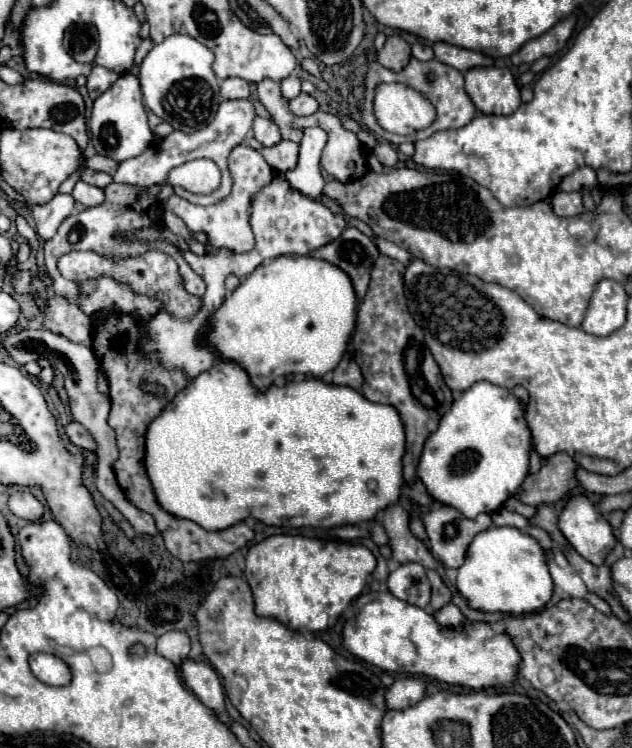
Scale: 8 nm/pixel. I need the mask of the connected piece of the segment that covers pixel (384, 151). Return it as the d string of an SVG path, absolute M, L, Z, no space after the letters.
M379 144L373 150L373 154L381 160L383 166L395 166L397 164L397 152L395 152L395 148L391 144Z

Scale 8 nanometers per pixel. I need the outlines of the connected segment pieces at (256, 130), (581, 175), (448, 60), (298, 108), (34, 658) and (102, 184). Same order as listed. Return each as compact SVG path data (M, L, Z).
M257 116L253 120L253 136L263 144L263 146L273 146L281 140L281 134L279 134L279 128L273 120L269 118L261 118Z
M585 166L585 168L579 168L577 172L565 176L559 184L559 190L563 192L573 192L573 190L579 190L579 188L597 188L601 186L599 180L597 180L597 174L593 168Z
M437 42L433 46L435 50L435 58L443 64L449 64L461 72L469 70L469 68L475 68L475 66L491 66L495 64L493 58L481 54L481 52L475 52L475 50L465 50L465 48L459 48L459 46L451 46L451 44L443 44L443 42Z
M299 94L297 98L293 98L289 102L289 108L297 116L309 116L309 114L319 110L319 102L311 94Z
M31 654L29 664L35 676L49 686L63 686L71 682L71 668L67 668L67 664L63 664L63 660L59 660L57 656Z
M83 168L83 170L81 170L81 180L87 182L87 184L97 186L97 188L101 188L101 190L105 190L105 188L113 182L113 178L111 178L109 174L105 174L105 172L91 172L89 168Z

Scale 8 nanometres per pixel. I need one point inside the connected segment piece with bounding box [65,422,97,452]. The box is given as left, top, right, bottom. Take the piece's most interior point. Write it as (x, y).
(77, 434)

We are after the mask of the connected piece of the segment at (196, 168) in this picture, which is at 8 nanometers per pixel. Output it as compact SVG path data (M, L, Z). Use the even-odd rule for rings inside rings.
M191 160L169 172L167 184L183 186L191 192L209 194L219 186L221 172L213 160Z

